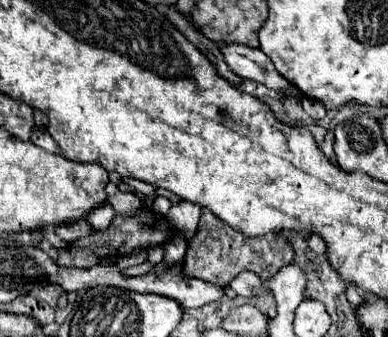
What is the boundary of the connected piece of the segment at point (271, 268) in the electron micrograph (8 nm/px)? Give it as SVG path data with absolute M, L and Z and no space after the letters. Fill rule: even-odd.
M203 209L199 229L195 237L189 241L183 271L187 277L197 277L203 281L209 281L213 285L225 287L237 273L241 271L253 271L261 279L273 277L283 265L289 265L293 261L293 247L279 235L269 233L261 237L245 237L239 231L233 231L225 221L215 217L209 209Z

